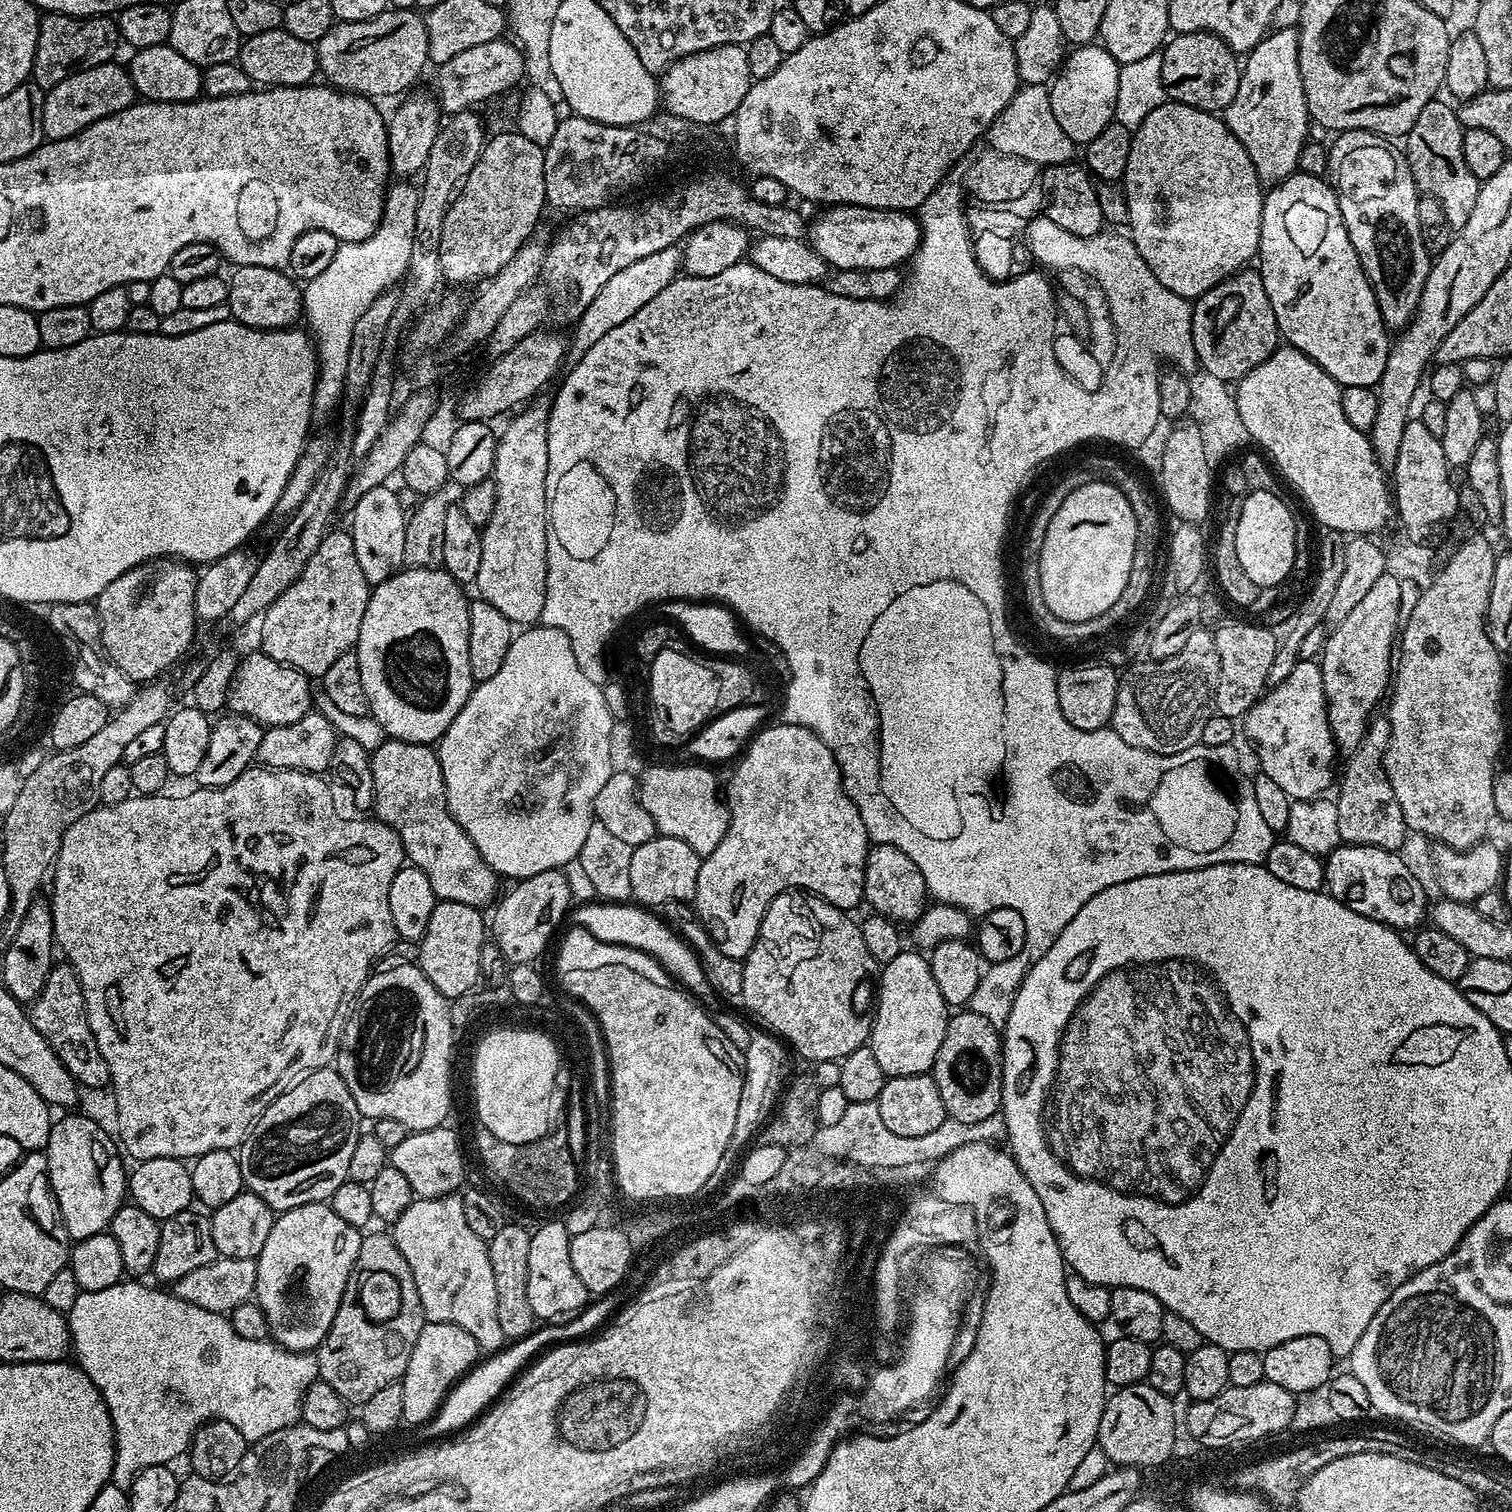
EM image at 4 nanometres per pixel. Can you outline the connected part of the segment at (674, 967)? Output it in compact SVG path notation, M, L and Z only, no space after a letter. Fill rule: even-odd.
M584 902L571 913L570 920L577 928L584 928L594 938L607 944L620 944L623 948L632 948L645 957L653 956L681 989L687 990L693 997L709 995L708 975L704 963L683 936L665 922L655 911L632 902ZM576 912L576 913L575 913ZM648 955L648 956L647 956ZM676 980L677 981L676 981Z

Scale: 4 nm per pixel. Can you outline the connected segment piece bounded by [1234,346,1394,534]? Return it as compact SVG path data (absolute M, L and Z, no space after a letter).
M1281 346L1243 376L1235 385L1234 397L1249 437L1265 448L1260 447L1275 471L1308 503L1321 529L1376 534L1372 532L1393 523L1394 496L1371 439L1354 430L1342 411L1341 387L1302 350Z

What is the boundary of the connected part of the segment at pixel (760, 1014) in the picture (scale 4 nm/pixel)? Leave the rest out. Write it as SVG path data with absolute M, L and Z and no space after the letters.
M826 901L814 904L814 911L822 916L822 924L830 924L832 932L836 930L838 934L844 934L844 944L842 950L834 958L834 968L832 970L816 970L820 968L818 964L803 963L802 965L790 965L784 967L777 963L775 952L771 942L767 938L757 940L756 945L750 949L746 959L743 961L744 973L742 974L742 1003L761 1020L759 1022L765 1029L771 1030L780 1040L787 1042L791 1047L796 1047L796 1052L800 1056L805 1056L809 1062L843 1060L854 1050L865 1047L870 1040L870 1024L866 1019L860 1020L856 1013L856 991L860 988L860 983L867 978L868 972L875 973L878 965L876 960L866 950L866 942L862 942L859 923L855 919L846 922L849 913L842 908L835 908Z

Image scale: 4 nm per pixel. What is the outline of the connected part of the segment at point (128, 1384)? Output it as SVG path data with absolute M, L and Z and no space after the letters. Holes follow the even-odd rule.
M128 1278L114 1286L106 1286L106 1290L90 1290L81 1292L78 1302L66 1313L68 1329L72 1335L71 1351L76 1352L75 1363L98 1386L98 1390L104 1396L108 1407L108 1413L114 1426L114 1438L116 1439L116 1453L114 1454L114 1470L111 1483L119 1488L127 1489L134 1482L134 1478L140 1473L140 1469L146 1466L158 1466L159 1464L171 1465L180 1455L189 1451L192 1438L201 1424L209 1423L217 1418L230 1422L242 1438L249 1442L255 1442L274 1434L283 1428L290 1428L301 1419L300 1407L304 1401L304 1392L310 1387L320 1374L320 1367L312 1352L291 1352L288 1348L281 1348L271 1339L255 1340L254 1338L242 1338L238 1330L234 1330L231 1319L227 1315L210 1310L202 1310L202 1306L194 1306L190 1302L182 1302L182 1298L172 1295L171 1291L159 1292L156 1288L147 1288L144 1282L137 1282ZM172 1424L172 1440L164 1441L164 1435Z

